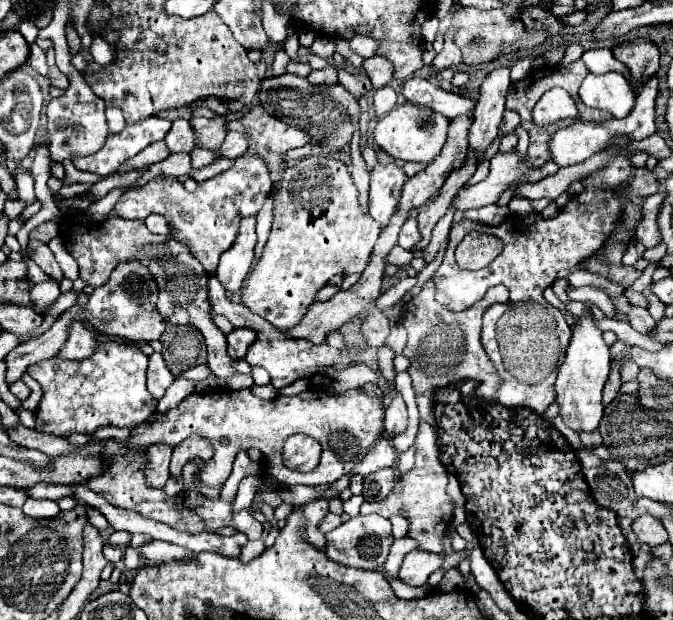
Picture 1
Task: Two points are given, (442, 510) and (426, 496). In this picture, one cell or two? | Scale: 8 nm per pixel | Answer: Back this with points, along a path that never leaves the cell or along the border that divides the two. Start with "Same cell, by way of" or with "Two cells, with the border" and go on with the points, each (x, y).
Same cell, by way of (430, 507)

